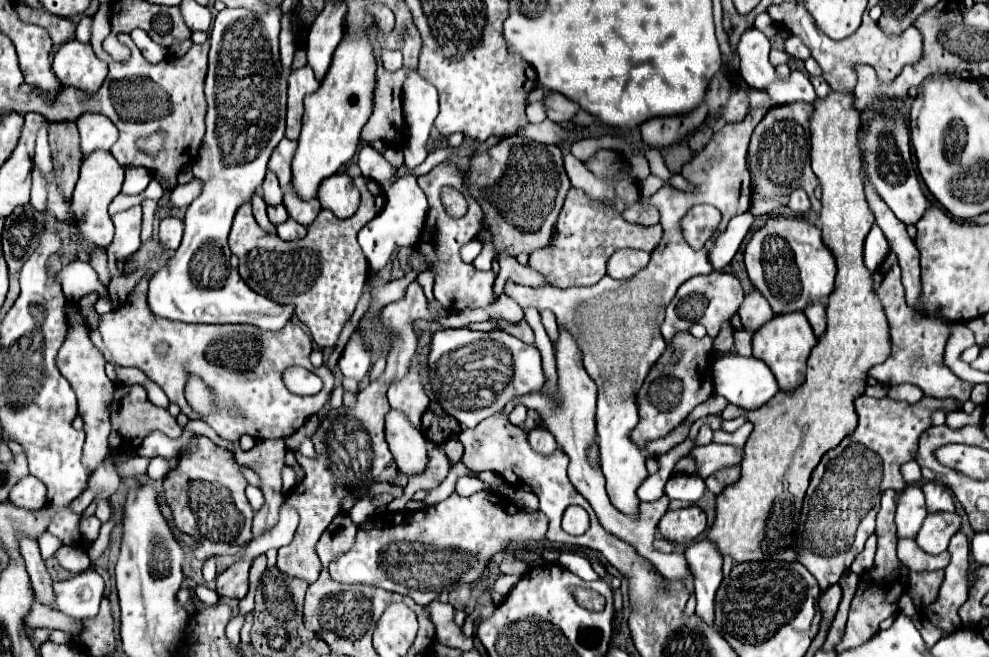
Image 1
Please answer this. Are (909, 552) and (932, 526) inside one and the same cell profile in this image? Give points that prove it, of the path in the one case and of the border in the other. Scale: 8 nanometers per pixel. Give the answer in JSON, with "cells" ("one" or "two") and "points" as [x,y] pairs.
{"cells":"two","points":[[914,539],[917,542],[917,545],[921,549],[923,549],[923,551],[926,551],[931,555],[940,555],[943,551],[947,550]]}

